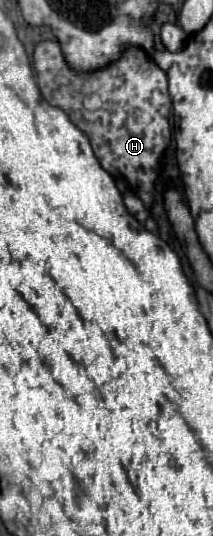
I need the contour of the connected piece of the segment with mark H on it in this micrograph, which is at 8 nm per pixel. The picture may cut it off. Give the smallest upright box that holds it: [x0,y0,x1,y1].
[34,41,172,207]

